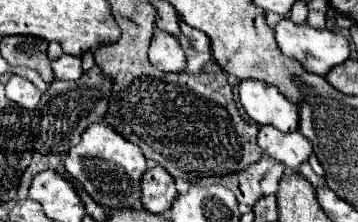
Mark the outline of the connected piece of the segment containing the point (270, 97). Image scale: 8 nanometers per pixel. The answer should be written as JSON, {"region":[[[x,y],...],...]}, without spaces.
{"region":[[[245,79],[239,83],[239,97],[245,113],[259,125],[271,125],[283,133],[299,129],[299,107],[283,97],[277,87]]]}

